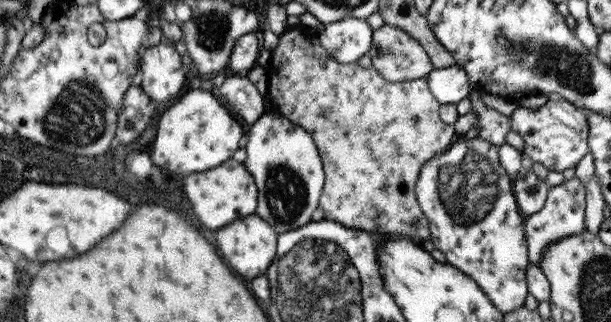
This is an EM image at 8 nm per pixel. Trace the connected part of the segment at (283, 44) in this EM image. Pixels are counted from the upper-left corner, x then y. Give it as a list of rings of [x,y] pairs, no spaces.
[[[295,24],[287,27],[285,31],[278,37],[277,47],[270,53],[268,66],[265,67],[267,76],[266,97],[271,97],[271,101],[275,103],[277,112],[283,117],[286,117],[292,124],[298,125],[307,133],[310,133],[313,143],[316,145],[323,175],[324,182],[321,188],[321,193],[318,199],[317,207],[323,211],[323,220],[337,221],[341,225],[348,228],[363,229],[369,232],[383,231],[387,234],[395,236],[407,235],[410,238],[418,238],[423,241],[430,238],[428,221],[425,219],[424,213],[418,206],[415,197],[415,182],[418,178],[421,166],[435,157],[440,152],[443,152],[455,140],[456,136],[452,125],[447,125],[440,120],[438,109],[440,103],[434,98],[434,95],[428,90],[428,85],[425,78],[414,79],[411,81],[400,81],[391,83],[385,81],[376,71],[373,66],[369,68],[361,68],[357,62],[339,63],[333,59],[329,59],[325,49],[321,47],[318,37],[314,30],[303,26],[303,24]]]

